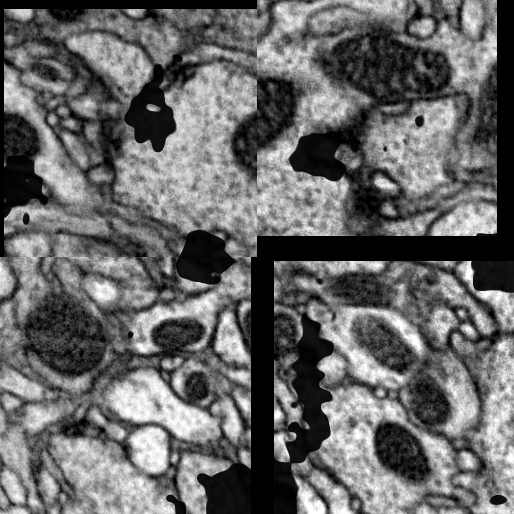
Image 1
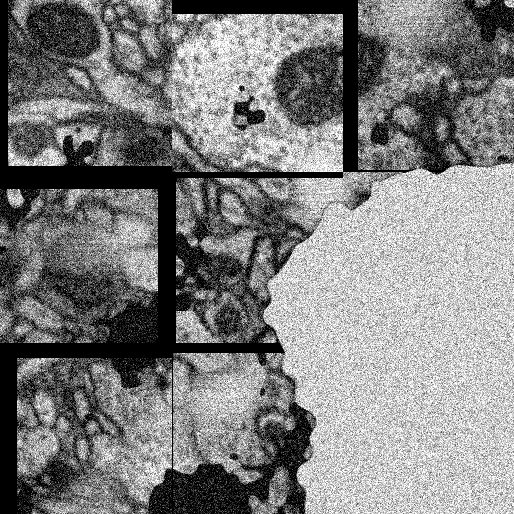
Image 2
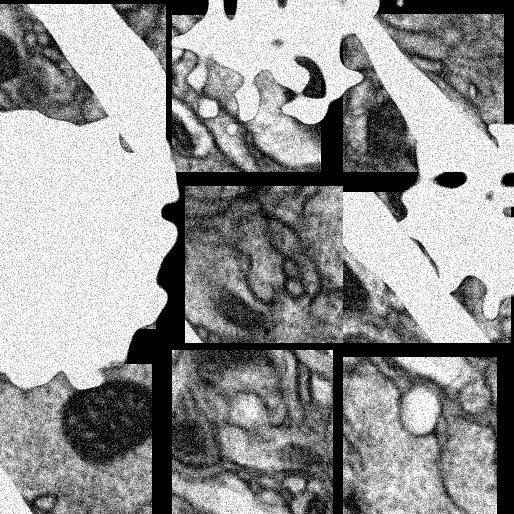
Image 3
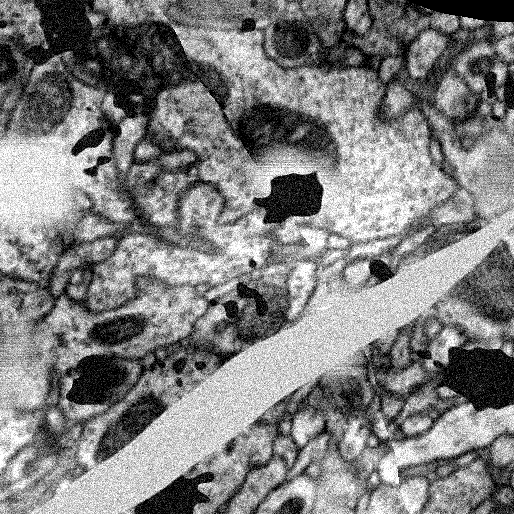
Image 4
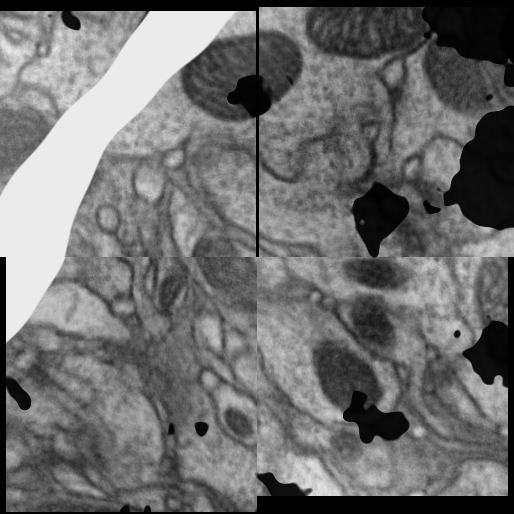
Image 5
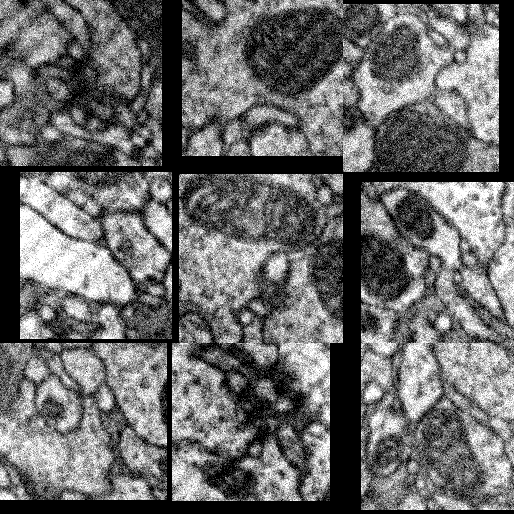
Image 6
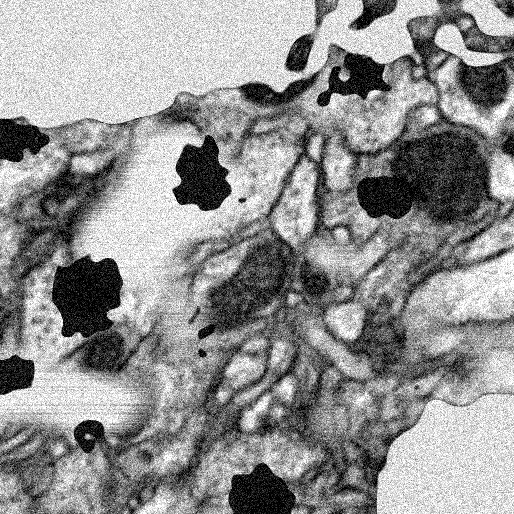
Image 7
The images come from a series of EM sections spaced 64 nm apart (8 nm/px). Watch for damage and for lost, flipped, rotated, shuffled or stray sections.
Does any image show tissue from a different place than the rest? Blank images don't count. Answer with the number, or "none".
none

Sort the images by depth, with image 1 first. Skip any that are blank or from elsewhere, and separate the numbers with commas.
1, 2, 3, 4, 5, 6, 7

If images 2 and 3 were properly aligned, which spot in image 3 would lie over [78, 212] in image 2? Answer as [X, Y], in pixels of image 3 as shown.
[184, 391]

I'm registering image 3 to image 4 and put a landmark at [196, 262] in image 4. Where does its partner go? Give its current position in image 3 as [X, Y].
[193, 229]

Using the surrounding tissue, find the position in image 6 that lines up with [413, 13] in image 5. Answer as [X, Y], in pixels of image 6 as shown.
[304, 211]

